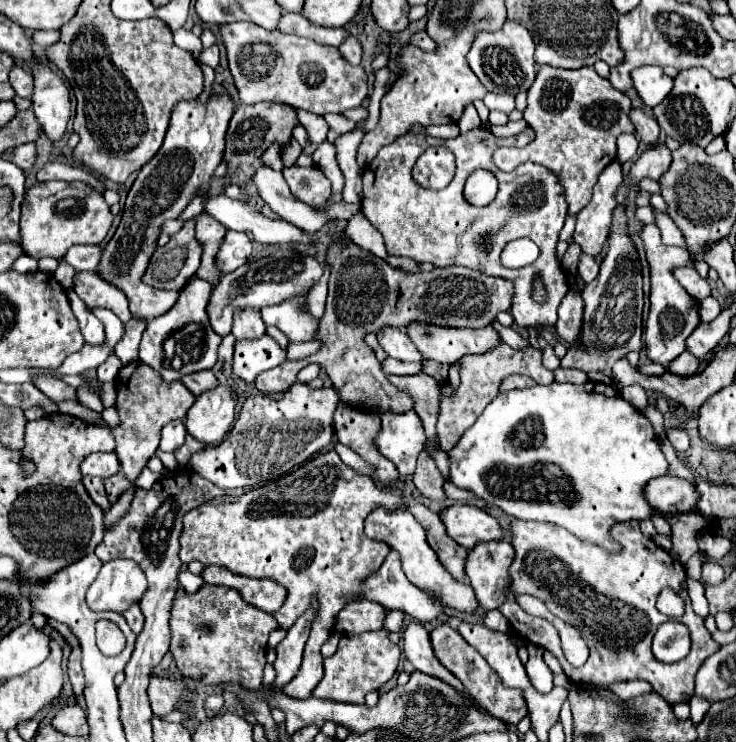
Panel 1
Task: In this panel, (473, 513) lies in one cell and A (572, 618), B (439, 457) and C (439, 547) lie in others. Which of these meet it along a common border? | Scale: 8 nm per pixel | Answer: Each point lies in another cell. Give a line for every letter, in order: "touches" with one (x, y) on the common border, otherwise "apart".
A: touches (485, 541)
B: apart
C: touches (449, 535)

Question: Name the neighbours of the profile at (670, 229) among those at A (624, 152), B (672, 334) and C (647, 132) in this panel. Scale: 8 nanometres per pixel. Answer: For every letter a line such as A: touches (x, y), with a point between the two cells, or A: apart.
A: apart
B: touches (665, 243)
C: apart

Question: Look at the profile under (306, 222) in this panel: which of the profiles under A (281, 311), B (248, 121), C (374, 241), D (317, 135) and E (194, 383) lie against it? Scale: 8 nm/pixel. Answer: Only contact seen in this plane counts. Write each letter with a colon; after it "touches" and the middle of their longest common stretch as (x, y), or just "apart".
A: apart
B: touches (256, 171)
C: touches (354, 215)
D: apart
E: apart

